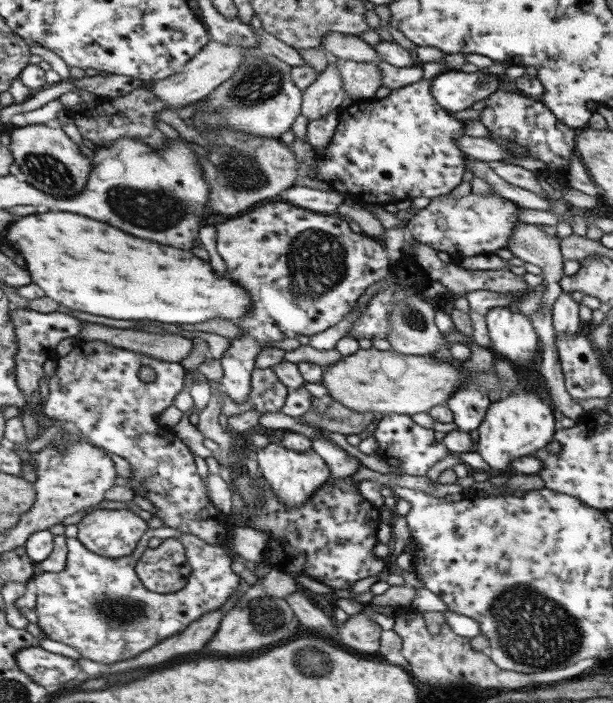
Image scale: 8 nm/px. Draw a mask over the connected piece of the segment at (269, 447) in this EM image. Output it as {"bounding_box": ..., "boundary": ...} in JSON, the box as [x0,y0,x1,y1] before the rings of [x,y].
{"bounding_box":[256,443,329,509],"boundary":[[[268,443],[256,450],[258,472],[271,487],[273,493],[288,509],[300,507],[321,486],[329,476],[326,462],[313,450],[295,452],[277,443]]]}

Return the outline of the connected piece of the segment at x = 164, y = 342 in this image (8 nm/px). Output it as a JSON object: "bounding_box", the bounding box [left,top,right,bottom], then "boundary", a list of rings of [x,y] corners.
{"bounding_box":[77,322,191,363],"boundary":[[[83,322],[78,331],[77,336],[83,340],[101,340],[111,346],[145,354],[161,362],[179,363],[191,350],[191,338],[173,333],[158,334],[135,329],[109,328],[89,322]]]}

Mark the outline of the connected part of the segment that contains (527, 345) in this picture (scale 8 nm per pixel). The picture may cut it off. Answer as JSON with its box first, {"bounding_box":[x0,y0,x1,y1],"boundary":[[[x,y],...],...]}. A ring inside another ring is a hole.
{"bounding_box":[485,307,538,365],"boundary":[[[495,307],[487,310],[485,325],[491,345],[488,347],[497,357],[507,359],[511,364],[523,365],[537,356],[538,338],[529,319],[507,307]]]}

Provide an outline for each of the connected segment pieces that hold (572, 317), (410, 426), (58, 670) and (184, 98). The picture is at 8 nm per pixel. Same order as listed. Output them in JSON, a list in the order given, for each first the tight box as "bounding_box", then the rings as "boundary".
[{"bounding_box":[550,291,584,335],"boundary":[[[561,291],[550,312],[555,335],[570,335],[584,327],[578,318],[578,303],[573,301],[569,291]]]},{"bounding_box":[373,414,448,476],"boundary":[[[384,414],[375,421],[373,438],[377,441],[374,454],[380,456],[387,464],[400,468],[401,474],[425,476],[425,472],[437,460],[445,457],[448,451],[441,441],[436,441],[431,428],[415,424],[407,414]]]},{"bounding_box":[14,646,82,686],"boundary":[[[39,646],[16,650],[14,661],[19,670],[39,686],[60,686],[82,673],[75,659],[45,651]]]},{"bounding_box":[144,40,249,108],"boundary":[[[208,40],[203,49],[194,54],[177,72],[158,81],[148,81],[144,83],[144,86],[150,90],[151,94],[154,94],[155,98],[170,108],[182,108],[205,98],[215,87],[231,77],[242,61],[242,56],[247,52],[249,52],[249,48],[225,46]]]}]

